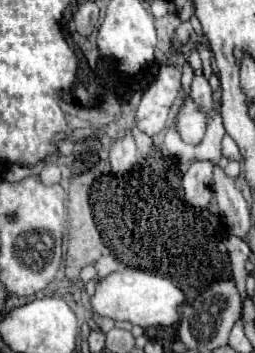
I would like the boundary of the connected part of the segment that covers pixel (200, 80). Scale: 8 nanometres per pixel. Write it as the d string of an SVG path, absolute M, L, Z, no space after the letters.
M195 74L193 78L193 84L191 84L191 98L201 104L207 112L211 112L213 108L213 96L211 96L211 86L207 82L207 78L203 74Z

